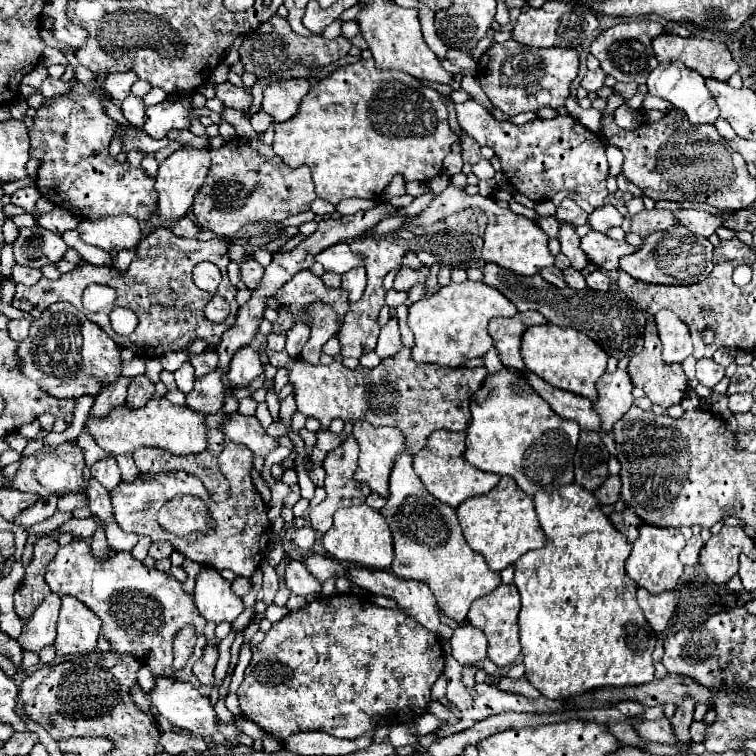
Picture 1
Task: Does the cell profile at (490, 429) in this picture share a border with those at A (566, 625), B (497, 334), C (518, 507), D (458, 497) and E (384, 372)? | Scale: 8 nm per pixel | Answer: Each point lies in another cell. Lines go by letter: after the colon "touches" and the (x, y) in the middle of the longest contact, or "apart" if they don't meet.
A: touches (552, 489)
B: touches (511, 368)
C: touches (517, 485)
D: touches (473, 465)
E: touches (470, 401)

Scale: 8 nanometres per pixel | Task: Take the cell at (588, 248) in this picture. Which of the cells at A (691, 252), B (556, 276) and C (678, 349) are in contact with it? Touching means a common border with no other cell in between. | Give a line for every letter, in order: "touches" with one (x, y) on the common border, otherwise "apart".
A: touches (624, 255)
B: apart
C: apart

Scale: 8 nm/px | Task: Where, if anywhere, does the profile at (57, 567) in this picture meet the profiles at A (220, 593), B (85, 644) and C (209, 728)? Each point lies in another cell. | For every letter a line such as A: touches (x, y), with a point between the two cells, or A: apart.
A: touches (197, 609)
B: touches (87, 607)
C: touches (178, 680)

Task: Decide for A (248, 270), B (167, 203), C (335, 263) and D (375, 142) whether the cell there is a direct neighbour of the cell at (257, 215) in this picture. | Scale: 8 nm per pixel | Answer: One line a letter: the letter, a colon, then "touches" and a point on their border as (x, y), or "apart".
A: apart
B: touches (203, 182)
C: apart
D: touches (296, 167)

